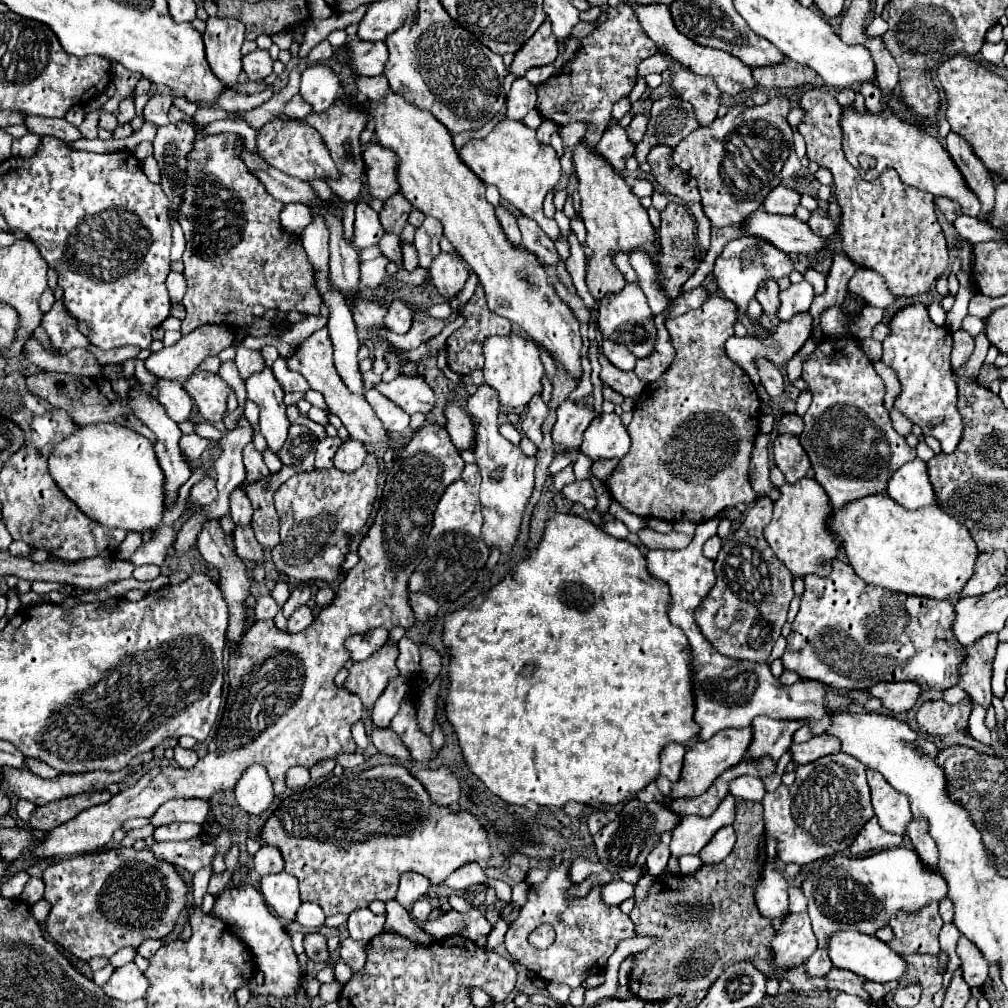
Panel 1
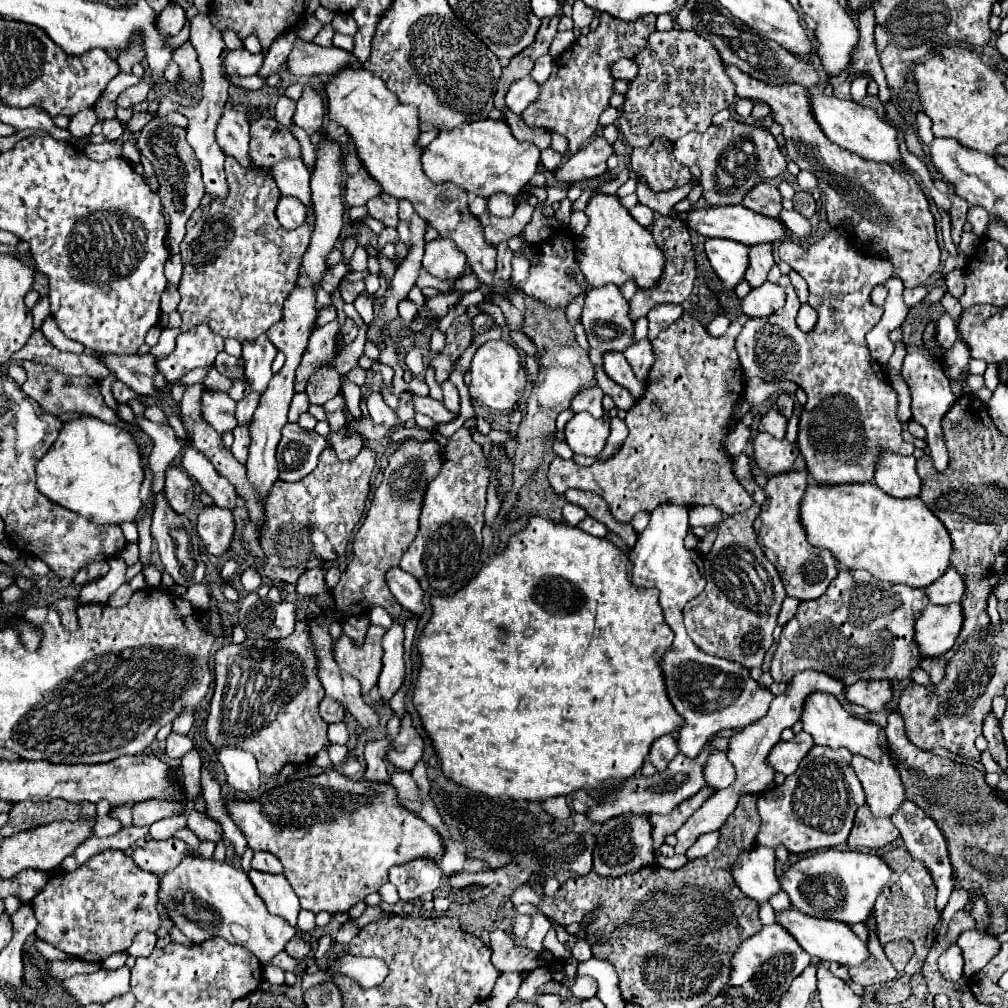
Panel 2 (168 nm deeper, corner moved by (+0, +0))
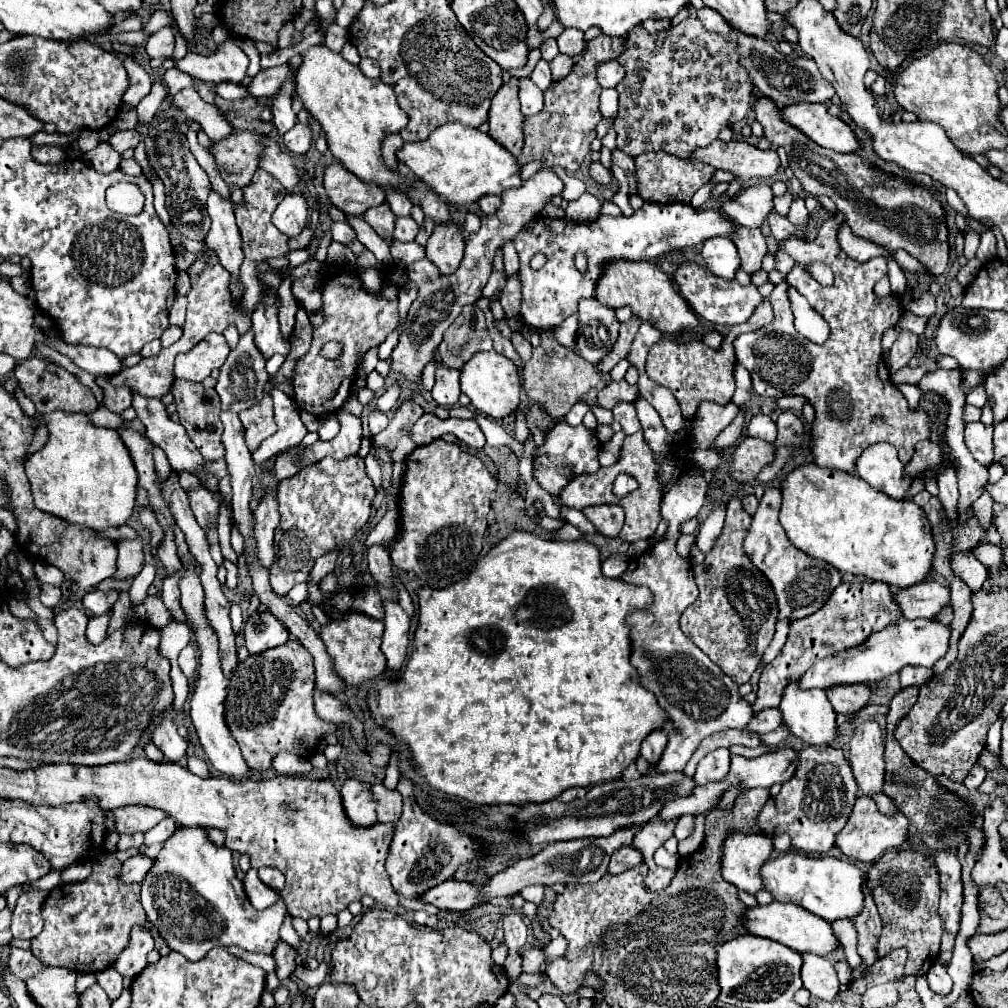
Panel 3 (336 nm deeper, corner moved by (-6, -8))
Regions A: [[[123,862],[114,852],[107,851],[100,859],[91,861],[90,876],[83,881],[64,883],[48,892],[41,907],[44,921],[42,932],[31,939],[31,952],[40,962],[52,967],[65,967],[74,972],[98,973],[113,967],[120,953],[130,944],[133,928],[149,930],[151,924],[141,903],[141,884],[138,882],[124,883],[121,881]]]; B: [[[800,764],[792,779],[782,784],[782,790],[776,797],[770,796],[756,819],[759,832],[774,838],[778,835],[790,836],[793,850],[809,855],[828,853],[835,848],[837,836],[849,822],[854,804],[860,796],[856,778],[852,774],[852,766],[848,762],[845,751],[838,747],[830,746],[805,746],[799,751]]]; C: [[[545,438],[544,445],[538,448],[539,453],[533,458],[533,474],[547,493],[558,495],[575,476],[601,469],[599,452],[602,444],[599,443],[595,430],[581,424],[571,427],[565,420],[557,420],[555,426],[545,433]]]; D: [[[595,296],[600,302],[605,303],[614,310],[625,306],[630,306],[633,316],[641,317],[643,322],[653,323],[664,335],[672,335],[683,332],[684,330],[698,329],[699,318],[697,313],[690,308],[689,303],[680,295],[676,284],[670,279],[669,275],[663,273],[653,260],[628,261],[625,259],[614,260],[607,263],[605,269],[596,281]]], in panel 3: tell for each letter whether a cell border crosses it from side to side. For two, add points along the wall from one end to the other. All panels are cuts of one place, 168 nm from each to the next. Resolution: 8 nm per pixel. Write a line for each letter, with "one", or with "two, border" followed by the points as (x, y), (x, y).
A: one
B: one
C: one
D: one

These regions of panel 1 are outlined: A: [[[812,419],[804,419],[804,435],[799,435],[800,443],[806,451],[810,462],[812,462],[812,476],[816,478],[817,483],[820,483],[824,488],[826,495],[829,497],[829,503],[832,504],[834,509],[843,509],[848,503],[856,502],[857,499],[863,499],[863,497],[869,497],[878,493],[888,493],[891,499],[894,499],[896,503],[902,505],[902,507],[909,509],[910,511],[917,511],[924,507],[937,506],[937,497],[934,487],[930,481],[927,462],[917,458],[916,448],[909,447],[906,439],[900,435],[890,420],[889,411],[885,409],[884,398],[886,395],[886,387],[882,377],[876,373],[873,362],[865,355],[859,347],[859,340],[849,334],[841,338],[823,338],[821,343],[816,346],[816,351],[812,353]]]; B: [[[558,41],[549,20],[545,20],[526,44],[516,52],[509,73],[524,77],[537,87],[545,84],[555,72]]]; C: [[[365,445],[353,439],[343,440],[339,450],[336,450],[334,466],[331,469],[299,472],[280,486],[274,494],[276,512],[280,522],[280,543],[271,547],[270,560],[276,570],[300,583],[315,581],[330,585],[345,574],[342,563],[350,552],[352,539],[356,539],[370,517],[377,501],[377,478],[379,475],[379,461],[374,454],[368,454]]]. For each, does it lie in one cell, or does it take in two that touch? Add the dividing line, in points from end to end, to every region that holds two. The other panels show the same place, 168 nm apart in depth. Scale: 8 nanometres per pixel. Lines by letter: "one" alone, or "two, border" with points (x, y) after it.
A: two, border (916, 458), (902, 464), (891, 475), (887, 481), (885, 491)
B: two, border (553, 64), (530, 67), (523, 76)
C: two, border (369, 454), (356, 470), (344, 471), (334, 466)

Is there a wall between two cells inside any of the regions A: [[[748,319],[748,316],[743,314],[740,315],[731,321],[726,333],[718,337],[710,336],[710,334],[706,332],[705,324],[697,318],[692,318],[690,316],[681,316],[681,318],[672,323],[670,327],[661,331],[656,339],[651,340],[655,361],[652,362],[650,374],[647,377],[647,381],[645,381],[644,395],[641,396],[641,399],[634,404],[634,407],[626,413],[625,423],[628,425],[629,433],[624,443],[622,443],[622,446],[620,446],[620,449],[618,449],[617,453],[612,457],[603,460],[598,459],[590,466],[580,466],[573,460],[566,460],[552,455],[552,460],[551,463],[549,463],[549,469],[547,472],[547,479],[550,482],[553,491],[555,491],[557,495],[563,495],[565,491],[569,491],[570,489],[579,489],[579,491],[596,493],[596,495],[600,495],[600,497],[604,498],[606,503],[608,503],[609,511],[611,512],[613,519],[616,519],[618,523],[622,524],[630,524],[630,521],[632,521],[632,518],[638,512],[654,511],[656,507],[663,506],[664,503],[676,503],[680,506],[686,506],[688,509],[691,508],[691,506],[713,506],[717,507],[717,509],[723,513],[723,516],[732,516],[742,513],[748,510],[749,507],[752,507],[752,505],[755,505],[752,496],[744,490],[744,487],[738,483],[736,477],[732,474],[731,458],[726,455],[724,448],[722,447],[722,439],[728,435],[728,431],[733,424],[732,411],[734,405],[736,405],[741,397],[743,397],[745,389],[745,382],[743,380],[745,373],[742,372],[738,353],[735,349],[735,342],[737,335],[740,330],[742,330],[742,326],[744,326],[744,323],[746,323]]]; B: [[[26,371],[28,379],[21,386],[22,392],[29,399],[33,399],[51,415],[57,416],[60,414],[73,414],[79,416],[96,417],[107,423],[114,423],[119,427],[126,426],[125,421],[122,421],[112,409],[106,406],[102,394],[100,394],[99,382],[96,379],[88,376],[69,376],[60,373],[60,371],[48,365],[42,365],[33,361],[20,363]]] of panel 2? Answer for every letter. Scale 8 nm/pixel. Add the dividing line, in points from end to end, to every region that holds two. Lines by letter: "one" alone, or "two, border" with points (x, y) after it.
A: one
B: one

